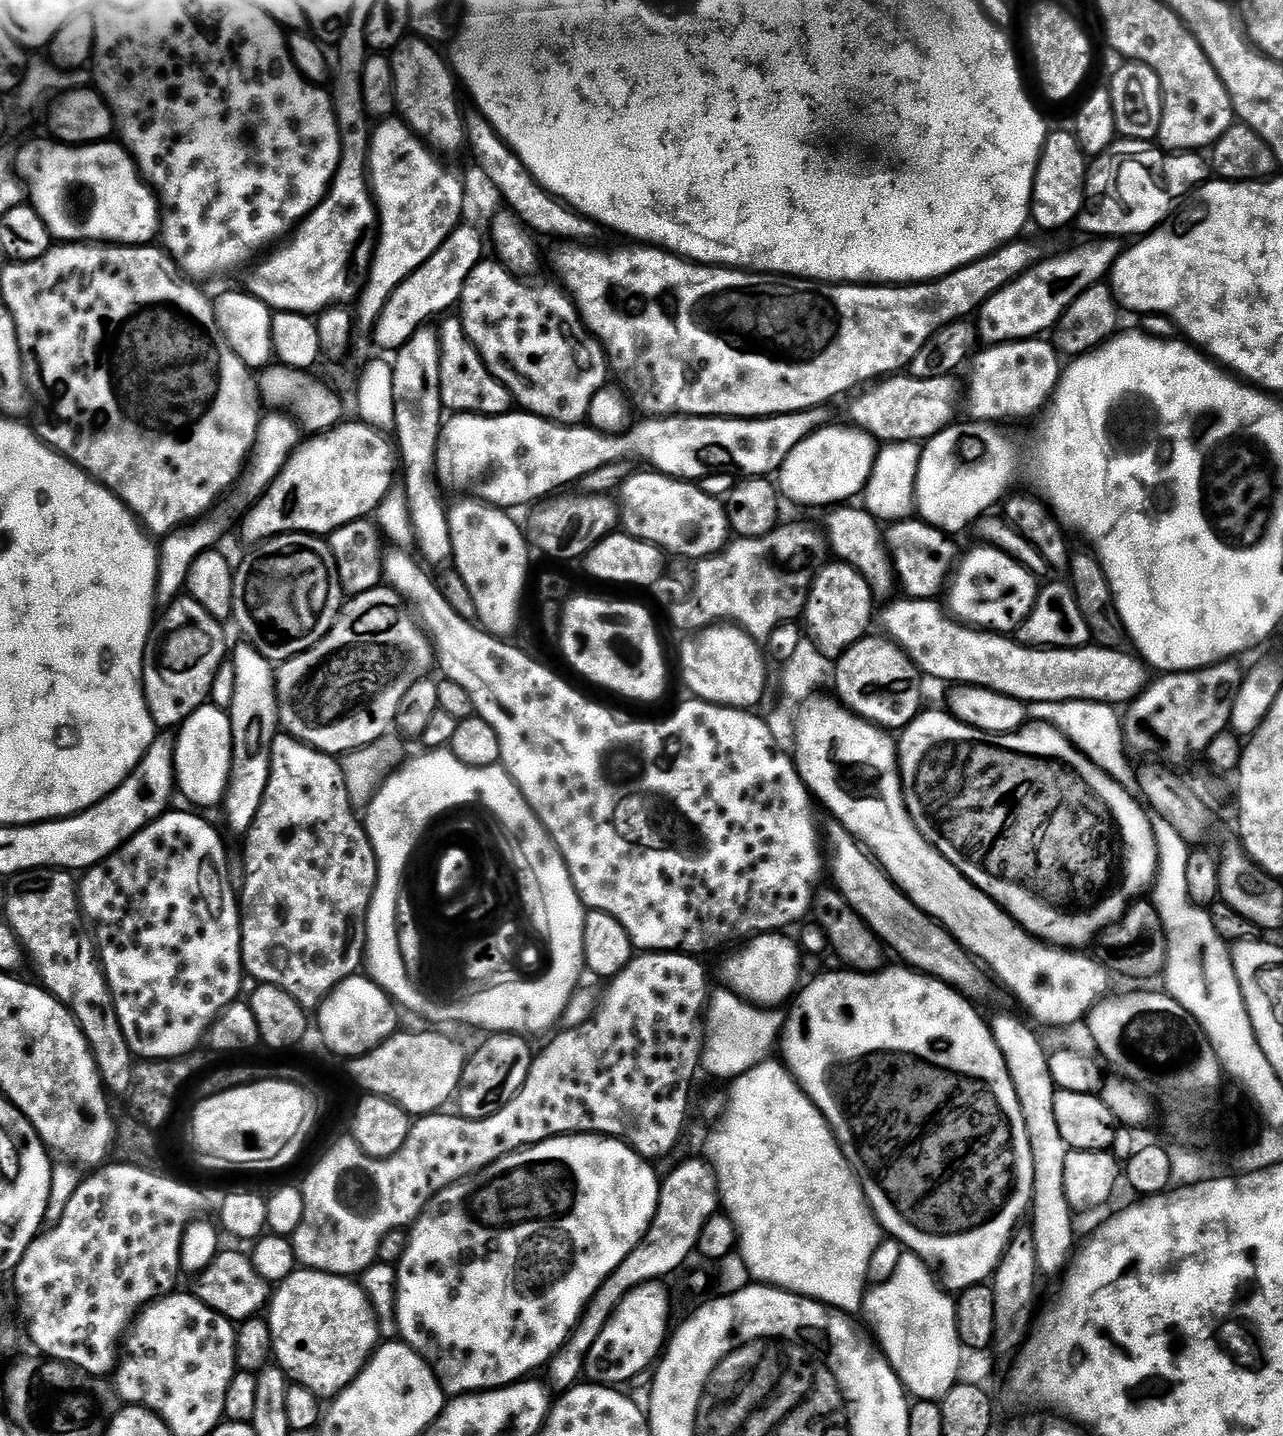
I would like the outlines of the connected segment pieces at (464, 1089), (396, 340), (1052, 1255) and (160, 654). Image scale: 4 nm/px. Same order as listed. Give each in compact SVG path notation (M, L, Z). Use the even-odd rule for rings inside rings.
M497 1032L487 1037L488 1041L467 1057L464 1073L460 1079L460 1087L454 1097L459 1115L468 1120L490 1118L506 1102L510 1102L522 1090L526 1078L530 1074L530 1066L534 1059L534 1048L527 1044L523 1035L514 1032Z
M461 226L455 228L448 239L426 263L417 270L410 278L406 278L401 282L398 294L391 296L384 304L384 309L380 311L380 317L376 319L374 325L374 333L376 332L376 344L380 348L385 348L389 354L395 354L404 347L406 342L410 342L410 338L415 332L421 331L425 327L424 324L431 316L436 316L439 312L444 312L447 308L455 309L460 302L460 295L464 292L466 286L466 278L470 278L470 274L474 270L474 266L479 264L485 255L484 244L480 241L480 236L472 228Z
M1000 1018L992 1024L993 1036L1007 1059L1012 1081L1020 1093L1020 1105L1030 1135L1031 1153L1034 1154L1035 1190L1032 1213L1034 1222L1034 1255L1037 1269L1043 1273L1061 1273L1068 1264L1072 1244L1072 1209L1065 1198L1065 1158L1069 1147L1058 1131L1053 1112L1054 1083L1050 1075L1049 1057L1037 1036L1024 1024L1012 1018Z
M176 598L159 613L158 619L152 625L148 645L144 651L144 697L152 720L161 729L168 730L183 724L190 714L204 707L209 699L214 678L220 665L226 660L224 628L225 625L221 621L214 619L206 610L202 610L202 606L198 606L198 602L194 602L191 598Z

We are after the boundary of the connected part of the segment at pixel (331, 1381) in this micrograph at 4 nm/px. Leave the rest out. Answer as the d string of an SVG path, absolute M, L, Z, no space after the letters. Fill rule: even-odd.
M292 1272L290 1278L282 1281L271 1293L266 1319L272 1331L272 1354L275 1363L289 1381L306 1386L306 1390L321 1398L339 1396L372 1359L381 1339L380 1325L376 1323L376 1311L364 1289L355 1279L335 1276L329 1272Z

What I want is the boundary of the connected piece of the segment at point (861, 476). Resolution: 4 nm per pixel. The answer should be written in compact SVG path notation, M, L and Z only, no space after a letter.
M855 427L824 428L798 442L778 469L778 488L785 501L820 508L823 504L840 506L851 496L859 497L868 487L872 467L876 465L878 444L867 432Z

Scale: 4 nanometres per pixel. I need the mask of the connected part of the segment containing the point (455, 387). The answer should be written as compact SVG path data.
M452 318L438 328L440 338L440 397L445 409L452 414L483 414L494 416L509 411L507 399L496 400L492 397L493 381L487 369L480 362L473 347L464 337L464 325L459 319Z

